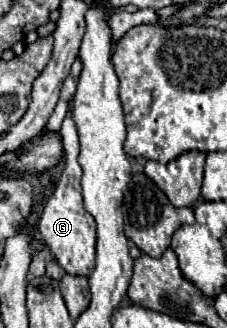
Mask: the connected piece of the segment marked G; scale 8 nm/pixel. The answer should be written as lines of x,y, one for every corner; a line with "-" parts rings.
68,112
68,116
62,122
62,144
66,150
66,168
52,192
52,196
48,198
48,202
44,204
44,210
40,214
38,220
38,232
42,236
42,240
46,242
46,246
50,246
50,252
54,254
56,262
62,266
62,270
70,276
90,276
90,272
94,270
94,246
96,246
96,222
94,218
84,210
82,204
82,186
80,186
80,178
82,178
82,168
78,164
78,134
72,122
72,116

